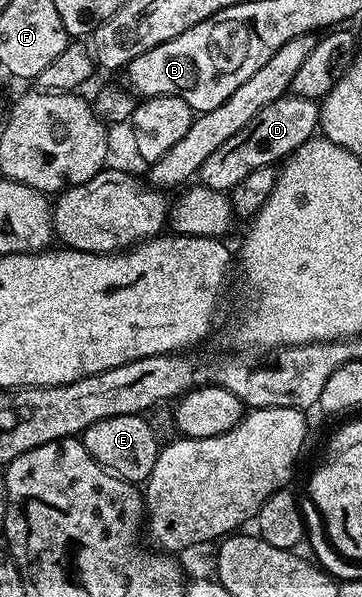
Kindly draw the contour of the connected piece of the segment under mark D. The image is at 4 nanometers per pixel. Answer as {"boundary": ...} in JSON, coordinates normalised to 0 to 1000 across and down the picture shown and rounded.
{"boundary":[[[809,157],[732,176],[663,221],[646,223],[569,265],[547,286],[547,305],[577,317],[635,323],[657,307],[677,303],[677,296],[688,296],[688,290],[699,290],[699,283],[790,268],[884,218],[881,183],[873,168]]]}

